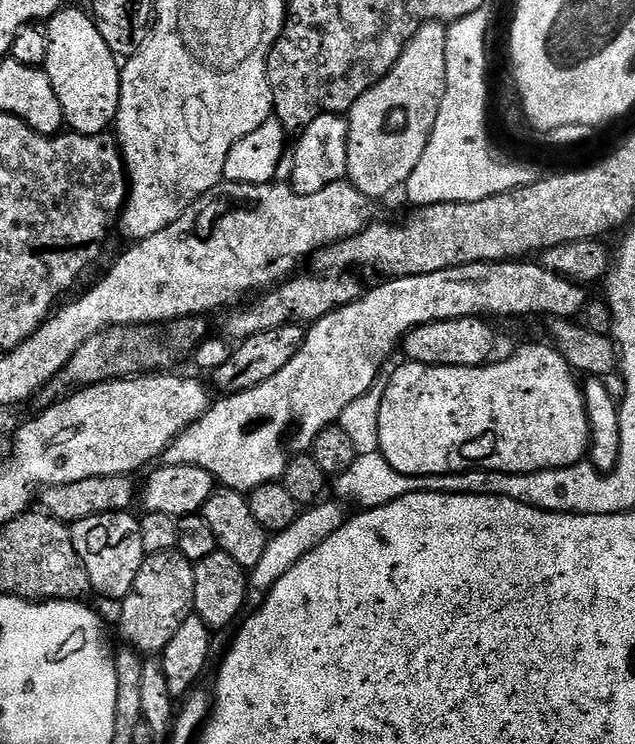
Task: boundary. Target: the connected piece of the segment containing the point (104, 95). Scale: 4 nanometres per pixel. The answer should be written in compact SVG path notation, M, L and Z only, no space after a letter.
M75 6L60 9L47 21L48 53L42 65L62 102L64 123L83 136L108 132L116 123L120 101L120 69L118 57L106 46L106 38L98 30L95 19Z

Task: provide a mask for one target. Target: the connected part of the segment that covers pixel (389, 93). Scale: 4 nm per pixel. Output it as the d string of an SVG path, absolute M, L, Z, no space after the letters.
M443 23L423 24L410 38L410 42L402 50L398 62L383 76L374 87L366 90L358 102L346 114L348 122L348 163L347 179L362 194L366 194L374 202L379 196L388 196L395 188L403 189L407 185L414 166L422 158L426 146L430 142L430 134L434 130L434 122L438 122L438 110L442 106L444 87L446 87L446 38L447 27Z

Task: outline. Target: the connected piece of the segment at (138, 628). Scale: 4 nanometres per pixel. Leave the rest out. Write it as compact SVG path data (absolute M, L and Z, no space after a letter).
M159 552L153 556L145 555L142 566L138 570L138 578L134 578L134 586L129 596L119 601L120 632L124 635L123 643L141 654L160 654L174 638L178 626L193 611L194 602L194 564L187 560L181 552Z

